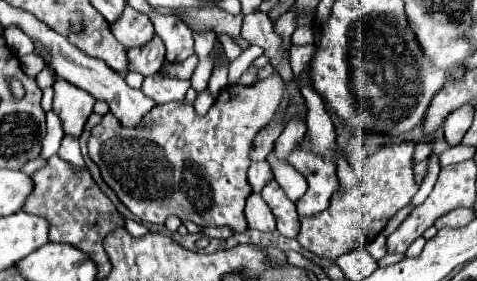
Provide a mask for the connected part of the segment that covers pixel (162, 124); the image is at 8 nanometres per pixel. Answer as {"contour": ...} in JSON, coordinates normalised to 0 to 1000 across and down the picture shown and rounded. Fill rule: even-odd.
{"contour":[[[572,263],[530,306],[476,306],[463,320],[447,377],[430,413],[417,413],[400,363],[354,363],[354,370],[329,370],[317,399],[308,399],[291,448],[254,448],[249,420],[233,399],[224,399],[212,434],[191,463],[191,484],[182,498],[182,534],[191,569],[208,591],[216,641],[224,662],[245,690],[245,705],[300,790],[317,797],[346,797],[354,769],[371,769],[379,783],[400,783],[409,769],[421,769],[421,790],[430,804],[480,804],[493,826],[518,819],[514,790],[514,712],[530,683],[526,655],[518,648],[518,598],[526,584],[522,534],[530,527],[535,484],[564,448],[593,363],[593,342],[606,342],[606,370],[593,406],[593,448],[610,434],[614,413],[644,420],[644,370],[627,327],[623,292],[597,299],[585,263]],[[409,733],[430,733],[421,754],[413,754]]]}

